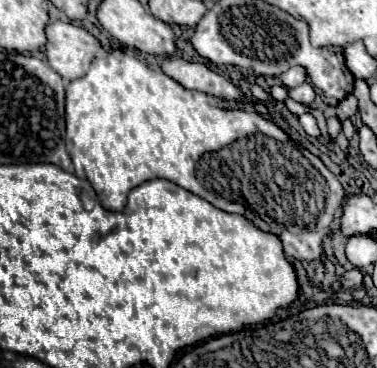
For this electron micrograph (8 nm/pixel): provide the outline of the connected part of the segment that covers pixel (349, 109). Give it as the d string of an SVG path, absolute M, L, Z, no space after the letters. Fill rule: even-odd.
M355 95L345 97L345 99L335 107L335 109L337 109L337 117L339 117L339 119L345 119L345 117L355 115L355 113L357 113L357 105L359 105L359 101L355 99Z

